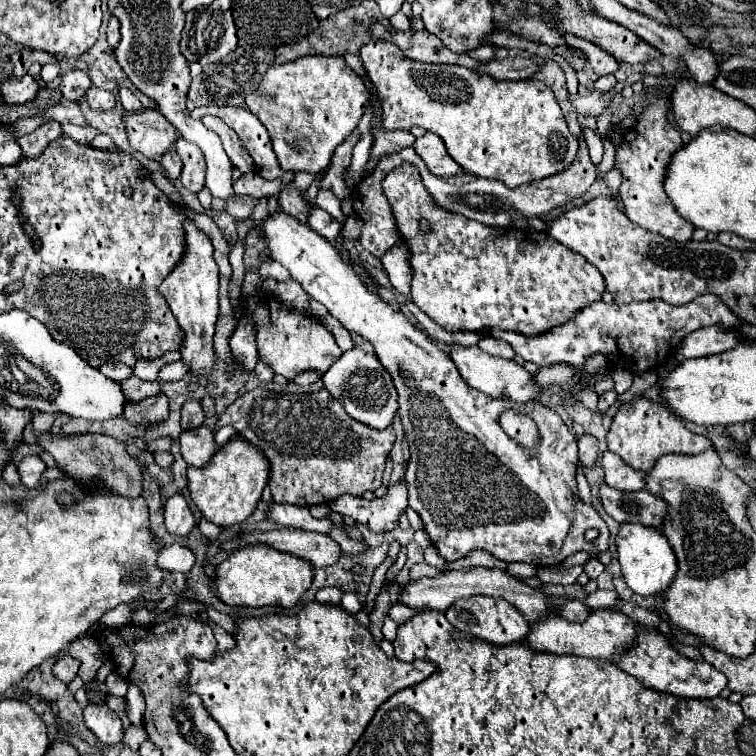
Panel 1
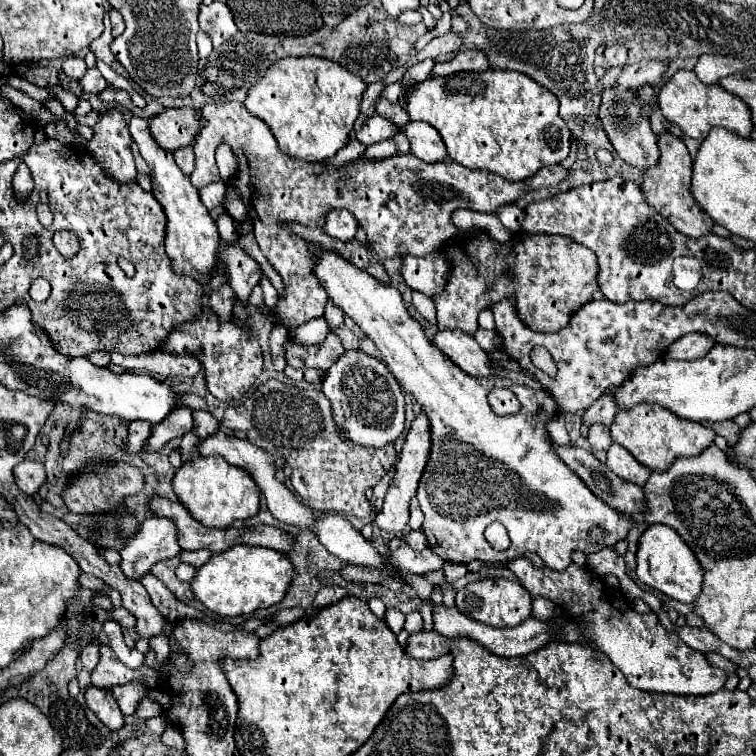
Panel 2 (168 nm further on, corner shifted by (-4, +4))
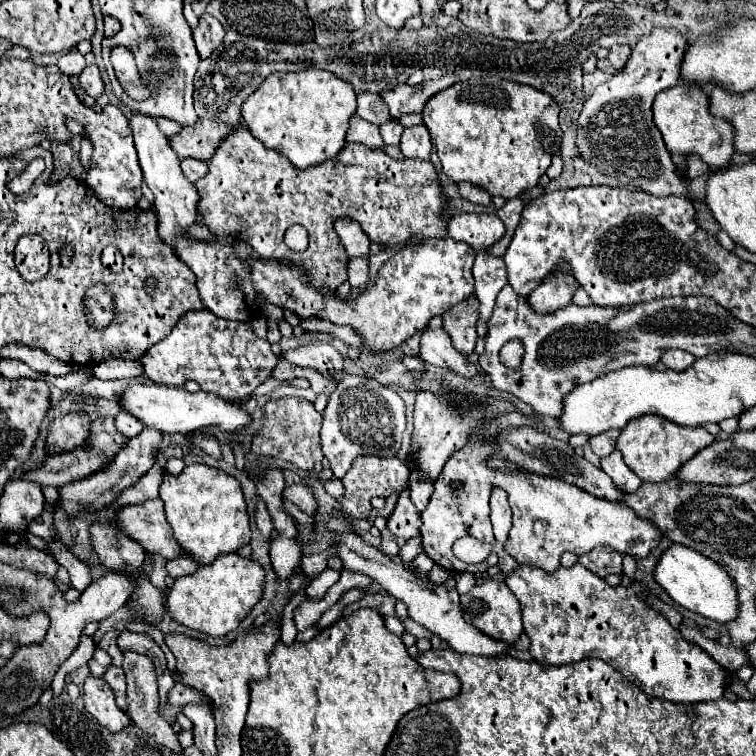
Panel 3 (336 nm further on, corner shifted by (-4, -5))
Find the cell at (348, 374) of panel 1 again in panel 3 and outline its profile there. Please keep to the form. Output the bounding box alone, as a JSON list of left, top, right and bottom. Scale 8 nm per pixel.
[320,375,406,479]

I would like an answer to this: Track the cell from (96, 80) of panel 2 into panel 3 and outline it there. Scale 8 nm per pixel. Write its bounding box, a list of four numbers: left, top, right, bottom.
[80,65,104,99]

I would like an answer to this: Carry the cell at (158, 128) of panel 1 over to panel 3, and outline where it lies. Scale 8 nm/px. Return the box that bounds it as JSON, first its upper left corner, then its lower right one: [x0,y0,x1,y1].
[168,119,232,161]

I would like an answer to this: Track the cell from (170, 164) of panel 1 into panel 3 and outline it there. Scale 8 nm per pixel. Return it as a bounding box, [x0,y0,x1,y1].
[182,159,206,181]

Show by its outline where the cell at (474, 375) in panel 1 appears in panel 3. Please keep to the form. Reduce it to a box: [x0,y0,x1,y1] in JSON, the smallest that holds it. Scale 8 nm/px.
[420,329,478,377]

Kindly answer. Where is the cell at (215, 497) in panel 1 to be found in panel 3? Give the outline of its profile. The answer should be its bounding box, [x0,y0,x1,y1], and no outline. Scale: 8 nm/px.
[160,465,250,563]

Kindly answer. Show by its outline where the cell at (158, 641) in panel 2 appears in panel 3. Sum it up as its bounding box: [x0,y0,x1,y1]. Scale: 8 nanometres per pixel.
[122,651,182,751]

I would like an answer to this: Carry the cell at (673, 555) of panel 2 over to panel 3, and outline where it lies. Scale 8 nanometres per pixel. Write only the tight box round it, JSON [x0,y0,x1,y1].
[654,543,738,623]

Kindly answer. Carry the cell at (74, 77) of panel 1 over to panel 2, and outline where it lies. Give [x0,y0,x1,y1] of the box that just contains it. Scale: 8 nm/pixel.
[62,56,88,80]

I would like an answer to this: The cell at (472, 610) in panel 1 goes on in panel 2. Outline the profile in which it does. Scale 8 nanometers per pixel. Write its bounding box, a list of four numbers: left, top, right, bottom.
[456,578,532,628]

